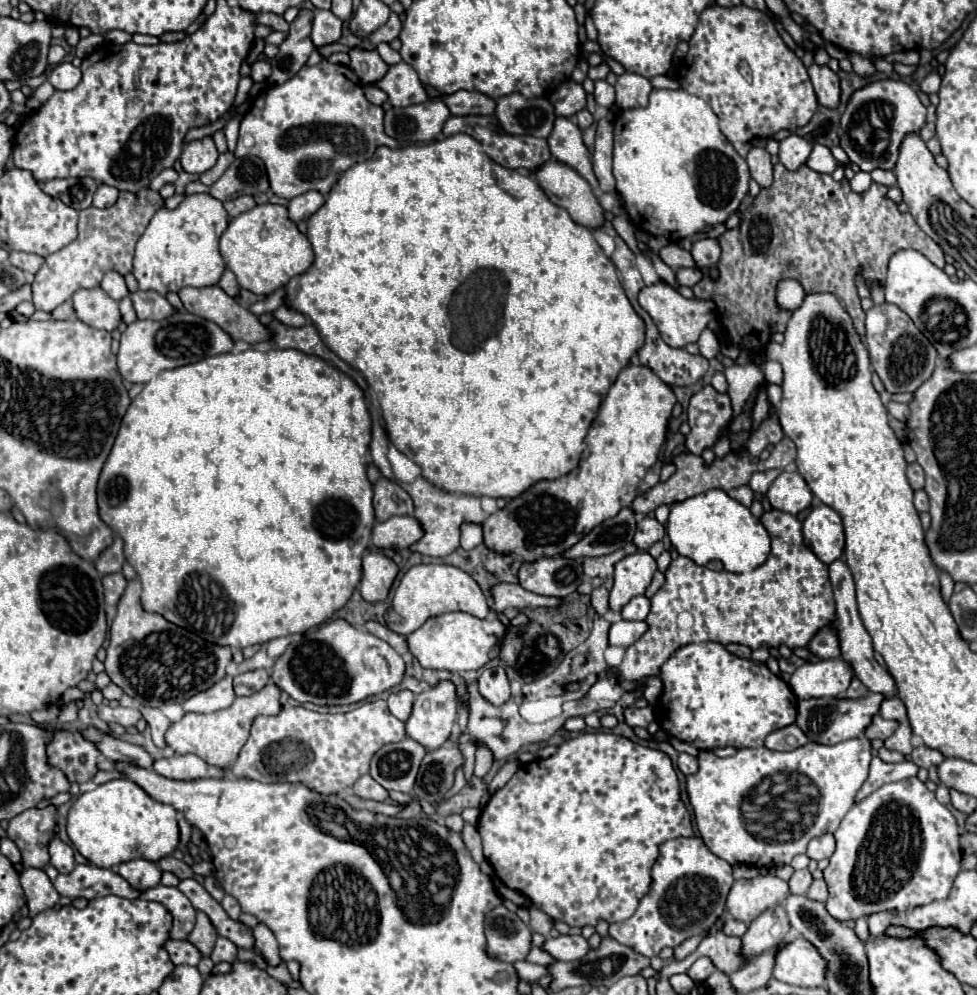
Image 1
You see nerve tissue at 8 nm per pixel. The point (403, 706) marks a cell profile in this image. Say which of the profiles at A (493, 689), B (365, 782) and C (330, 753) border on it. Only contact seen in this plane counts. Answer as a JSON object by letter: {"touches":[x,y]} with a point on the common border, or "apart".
{"A":"apart","B":"apart","C":{"touches":[391,712]}}

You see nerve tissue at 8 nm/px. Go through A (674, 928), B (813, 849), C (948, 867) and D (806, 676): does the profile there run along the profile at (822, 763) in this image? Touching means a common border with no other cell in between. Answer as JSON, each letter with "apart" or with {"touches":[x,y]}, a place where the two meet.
{"A":{"touches":[711,850]},"B":{"touches":[814,837]},"C":{"touches":[844,817]},"D":"apart"}

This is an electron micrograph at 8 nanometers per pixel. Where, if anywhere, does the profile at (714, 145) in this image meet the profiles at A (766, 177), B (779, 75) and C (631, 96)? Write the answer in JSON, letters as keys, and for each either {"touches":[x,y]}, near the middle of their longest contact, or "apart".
{"A":{"touches":[748,168]},"B":{"touches":[712,112]},"C":{"touches":[640,106]}}

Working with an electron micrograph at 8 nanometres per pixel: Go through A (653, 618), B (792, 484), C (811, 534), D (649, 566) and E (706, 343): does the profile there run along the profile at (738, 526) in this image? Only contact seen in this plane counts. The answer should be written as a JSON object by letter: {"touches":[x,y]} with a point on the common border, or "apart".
{"A":{"touches":[764,561]},"B":"apart","C":"apart","D":"apart","E":"apart"}

